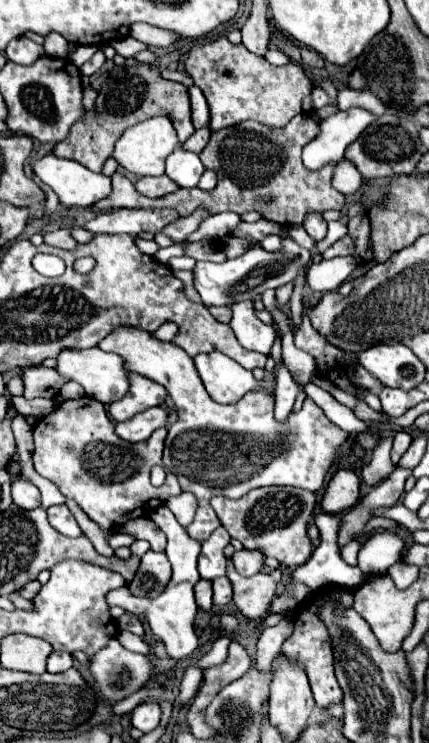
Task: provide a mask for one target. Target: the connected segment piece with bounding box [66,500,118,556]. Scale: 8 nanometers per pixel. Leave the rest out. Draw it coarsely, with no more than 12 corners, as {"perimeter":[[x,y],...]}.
{"perimeter":[[68,500],[82,534],[100,554],[112,556],[108,538],[118,530],[102,530],[82,512],[74,500]]}

